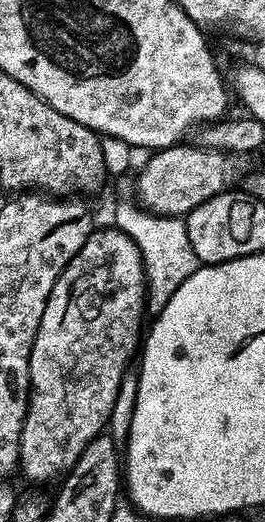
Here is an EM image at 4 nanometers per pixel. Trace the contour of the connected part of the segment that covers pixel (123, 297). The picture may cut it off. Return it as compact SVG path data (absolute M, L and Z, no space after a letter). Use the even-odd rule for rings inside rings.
M116 227L109 228L95 228L84 243L84 247L80 247L78 254L68 263L68 267L64 267L60 279L56 279L56 287L52 287L52 295L48 295L48 307L44 307L44 319L40 319L40 327L36 331L36 339L32 343L32 351L30 352L30 406L22 424L20 455L18 456L20 473L23 473L30 480L27 482L30 483L46 483L42 481L54 481L57 477L59 479L65 478L80 459L84 447L88 447L88 443L92 443L92 439L99 436L107 428L112 403L116 403L116 393L120 391L120 383L131 368L130 360L133 357L135 360L144 341L142 316L147 316L148 310L146 308L146 272L144 271L142 256L136 247L136 243L132 243L132 239L128 239L128 235L124 235Z

